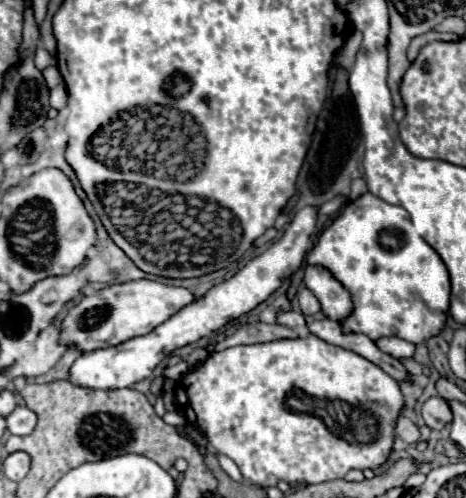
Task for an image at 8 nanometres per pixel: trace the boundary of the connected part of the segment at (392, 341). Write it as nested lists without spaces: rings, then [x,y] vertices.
[[[383,336],[383,338],[375,340],[375,344],[377,344],[383,352],[387,352],[389,356],[393,356],[393,358],[411,358],[413,352],[415,352],[415,346],[413,346],[411,342],[401,340],[401,338],[397,338],[397,336],[389,336],[389,338]]]

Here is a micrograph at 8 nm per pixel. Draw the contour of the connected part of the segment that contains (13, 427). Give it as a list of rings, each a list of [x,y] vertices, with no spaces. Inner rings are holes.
[[[17,406],[9,416],[7,416],[7,430],[15,436],[27,436],[33,432],[37,424],[35,412],[31,412],[27,406]]]

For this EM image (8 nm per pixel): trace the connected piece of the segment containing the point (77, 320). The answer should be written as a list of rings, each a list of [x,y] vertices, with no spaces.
[[[131,280],[123,284],[113,284],[85,296],[77,306],[71,308],[63,322],[61,342],[67,346],[77,346],[83,352],[93,352],[97,348],[117,346],[129,338],[149,334],[153,328],[163,324],[169,316],[177,314],[181,308],[195,300],[189,288],[167,286],[155,280]]]

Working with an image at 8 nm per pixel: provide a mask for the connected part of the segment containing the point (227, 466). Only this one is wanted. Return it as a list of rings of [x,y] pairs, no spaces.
[[[218,455],[218,461],[221,468],[236,482],[243,482],[243,476],[238,466],[227,456]]]

